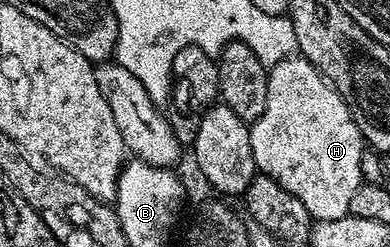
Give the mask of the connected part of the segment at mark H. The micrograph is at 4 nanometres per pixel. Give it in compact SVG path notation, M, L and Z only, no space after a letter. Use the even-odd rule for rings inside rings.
M294 55L269 69L267 107L263 107L263 115L249 125L249 134L258 174L275 179L277 185L291 191L291 195L307 207L314 222L343 219L349 215L351 198L363 183L360 173L363 138L345 100L310 61Z

